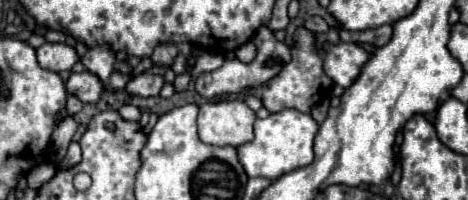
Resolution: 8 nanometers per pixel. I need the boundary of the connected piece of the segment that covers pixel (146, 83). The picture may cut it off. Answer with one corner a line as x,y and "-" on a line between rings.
141,73
139,77
135,77
135,79
127,85
127,91
133,93
133,95
141,95
141,97
153,97
153,95
159,95
163,83
165,83
165,79
163,79
161,75

